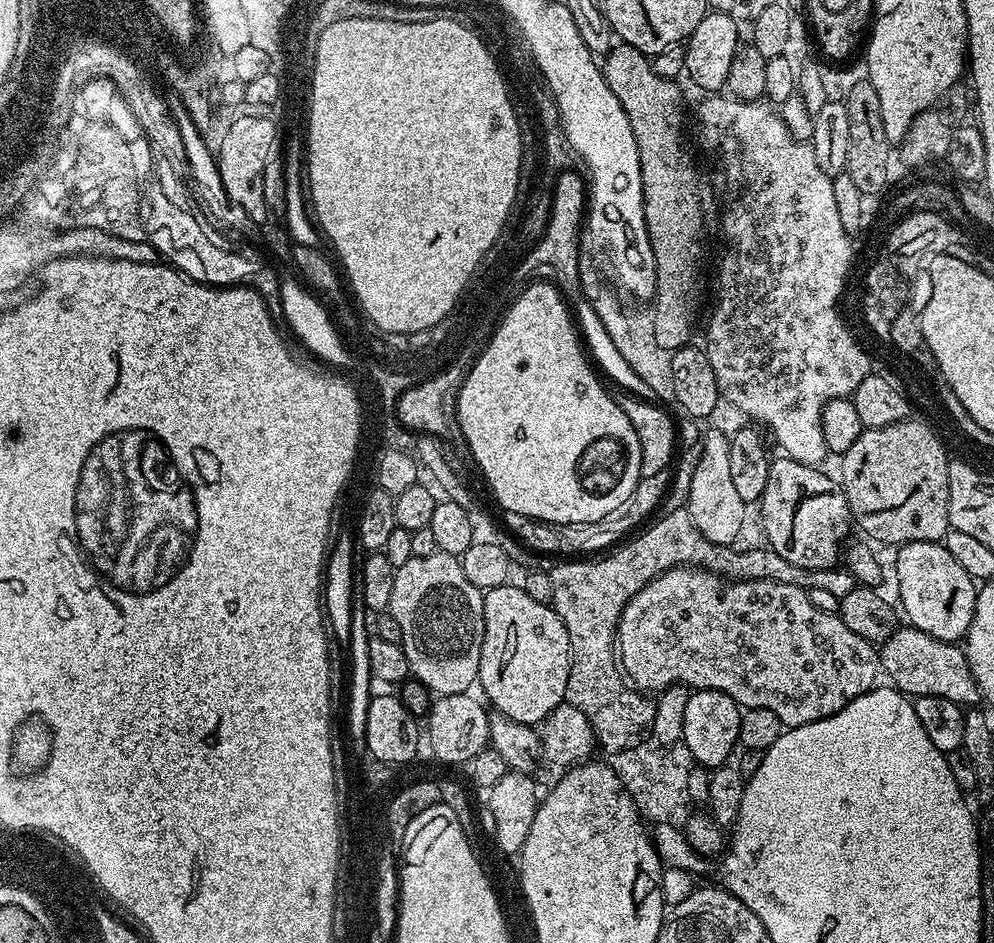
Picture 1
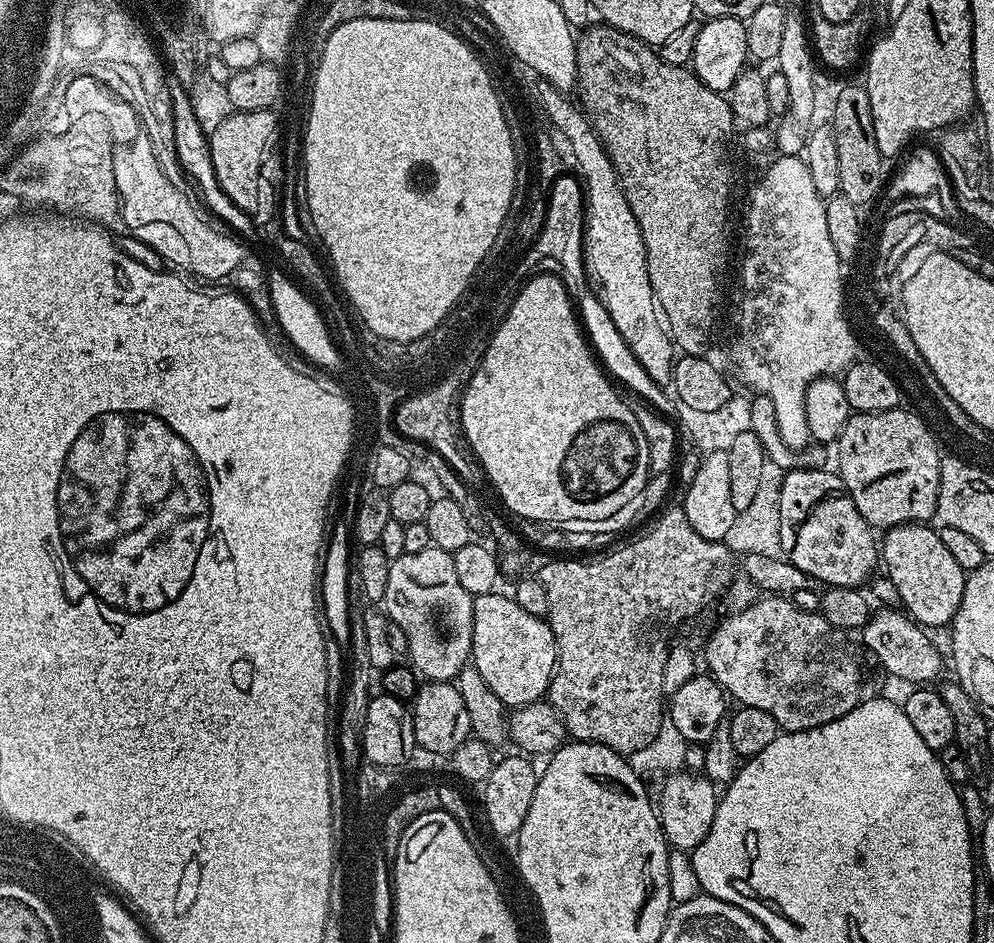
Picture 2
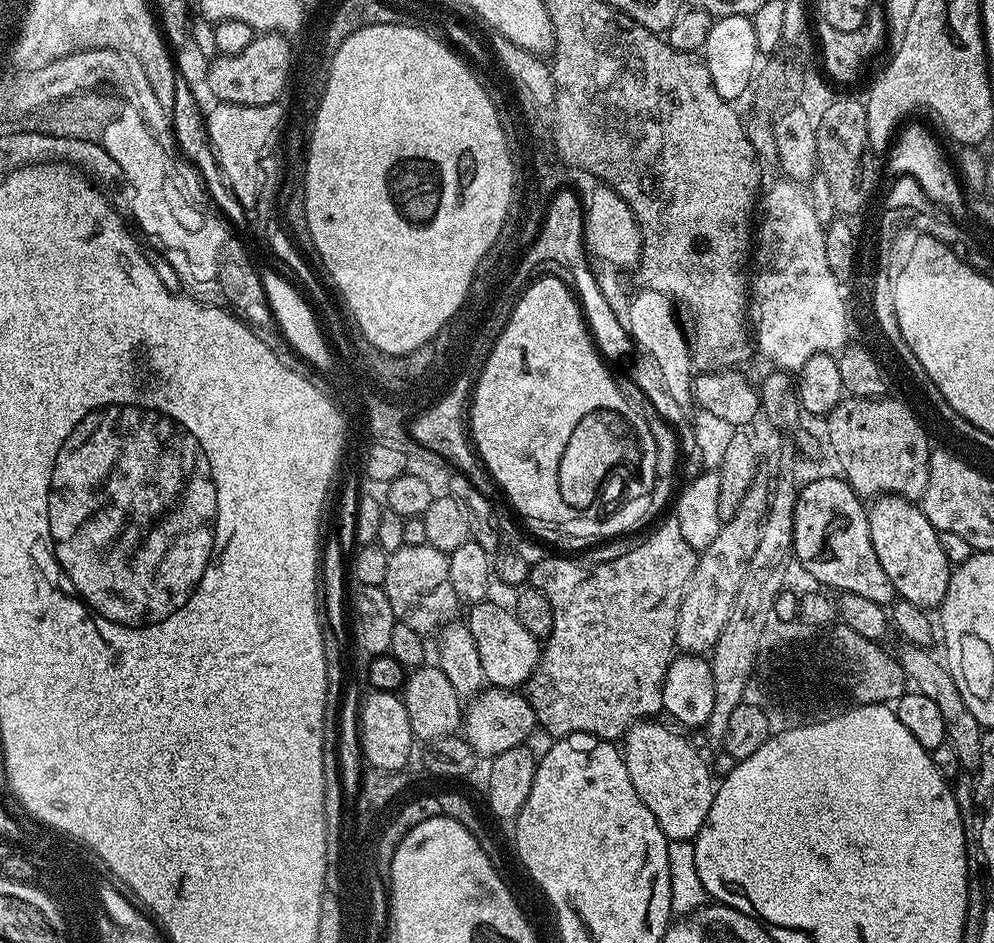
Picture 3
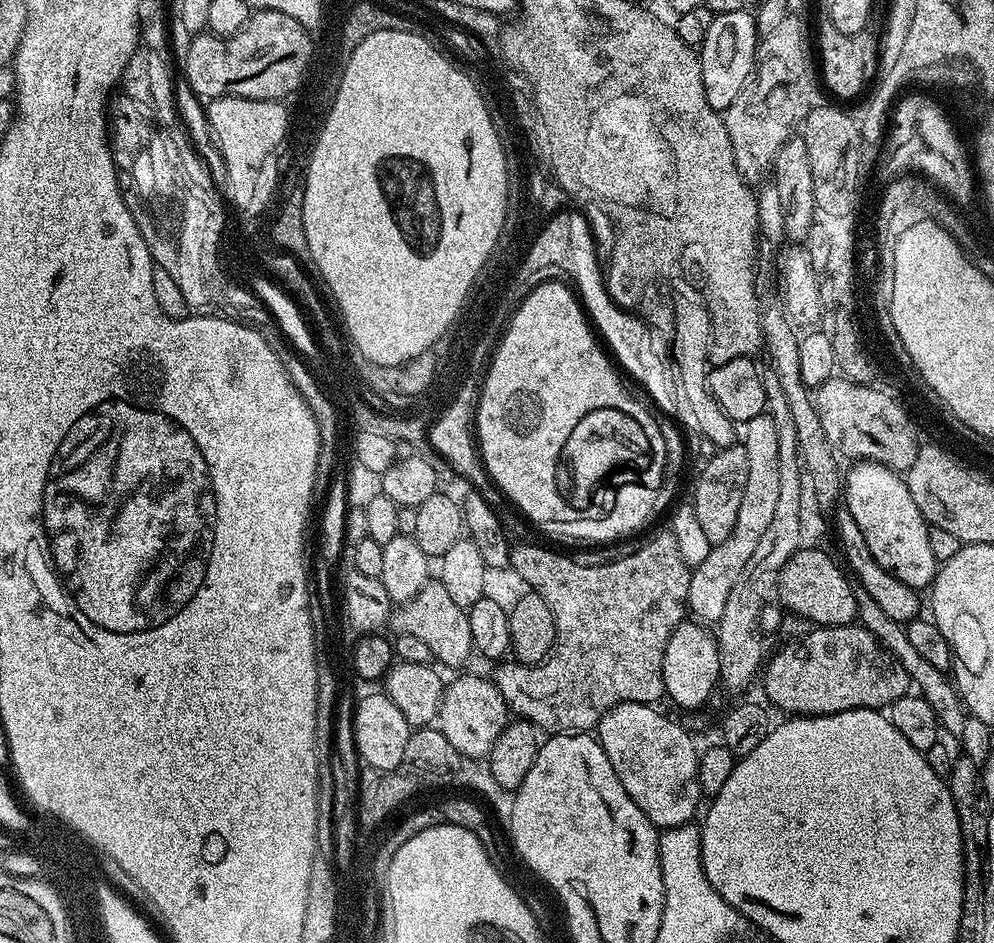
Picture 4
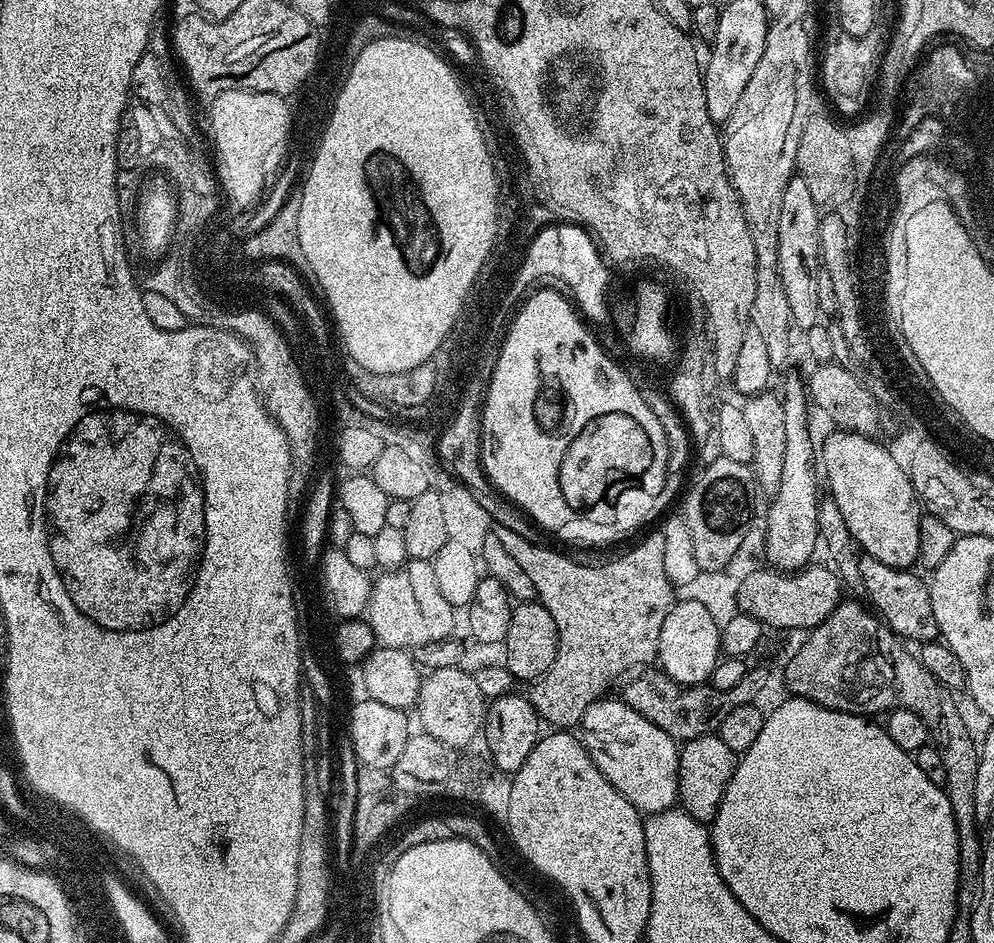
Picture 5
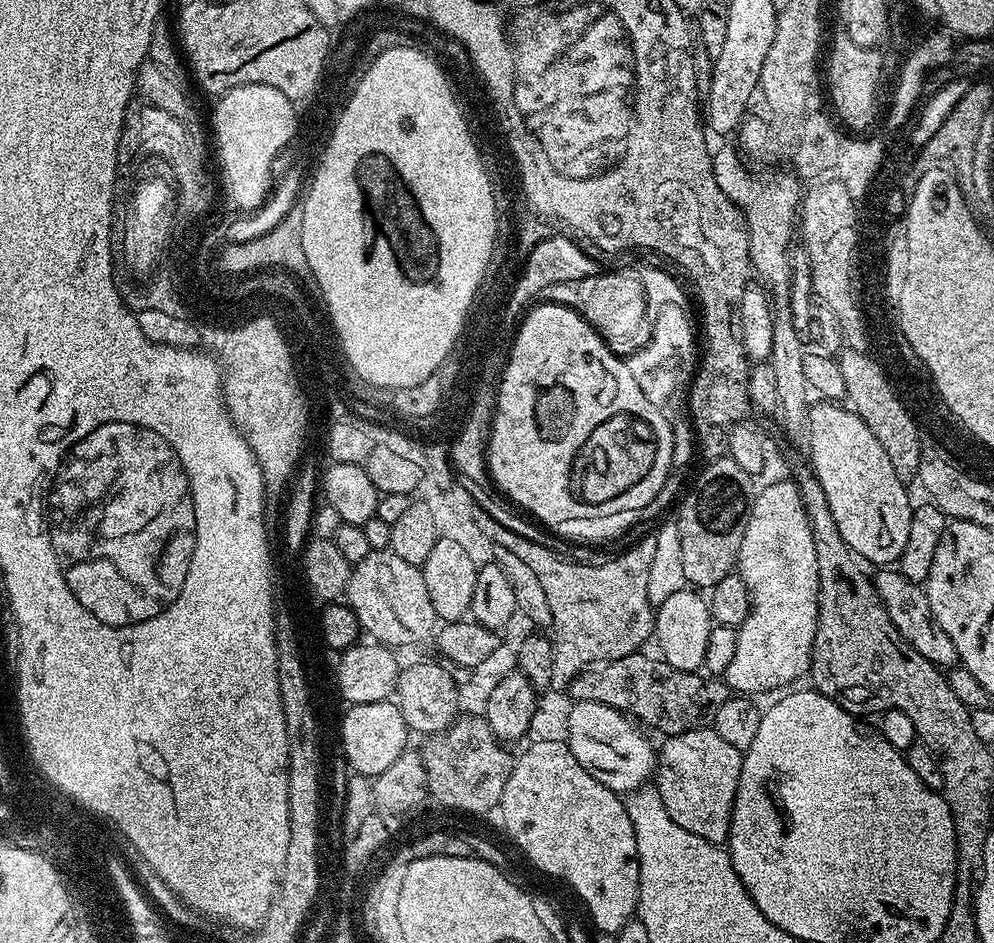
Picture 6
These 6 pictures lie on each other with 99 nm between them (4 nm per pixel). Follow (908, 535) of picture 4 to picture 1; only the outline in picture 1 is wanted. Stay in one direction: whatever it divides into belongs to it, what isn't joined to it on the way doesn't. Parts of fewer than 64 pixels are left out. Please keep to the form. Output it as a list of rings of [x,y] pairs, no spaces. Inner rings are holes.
[[[931,540],[930,542],[910,542],[909,544],[902,544],[902,545],[899,545],[899,548],[898,548],[897,552],[900,552],[896,556],[896,584],[897,584],[898,587],[900,587],[900,604],[901,605],[899,604],[899,607],[902,609],[902,612],[903,612],[902,607],[904,607],[904,612],[905,612],[906,615],[908,615],[907,623],[909,625],[911,625],[911,627],[917,628],[918,630],[922,630],[926,634],[930,634],[931,636],[933,636],[934,638],[938,638],[939,640],[947,640],[949,642],[963,641],[965,639],[965,637],[967,637],[967,635],[968,635],[968,627],[970,626],[970,622],[974,618],[974,606],[976,605],[976,593],[978,591],[977,581],[972,580],[970,578],[970,574],[966,574],[966,570],[962,570],[962,566],[958,566],[958,562],[954,562],[954,557],[952,555],[950,555],[950,550],[946,550],[944,548],[943,543],[937,542],[935,540]]]

